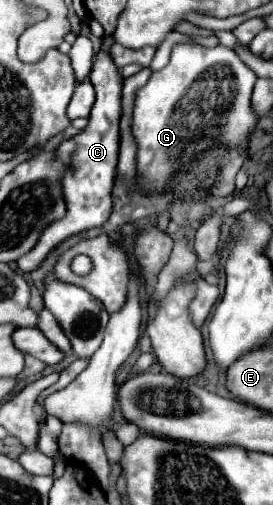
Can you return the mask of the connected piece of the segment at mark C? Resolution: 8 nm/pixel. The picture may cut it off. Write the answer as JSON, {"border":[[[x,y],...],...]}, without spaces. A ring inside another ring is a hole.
{"border":[[[106,35],[102,39],[100,51],[94,57],[90,81],[96,89],[96,103],[88,117],[86,129],[82,129],[76,137],[64,141],[56,149],[58,157],[70,165],[66,179],[62,181],[64,199],[68,205],[68,217],[64,217],[64,221],[56,221],[56,225],[50,225],[44,231],[44,237],[40,237],[40,245],[36,245],[36,249],[32,249],[28,257],[22,257],[18,261],[18,267],[24,273],[38,269],[42,261],[48,257],[48,253],[68,237],[84,233],[88,229],[102,227],[112,215],[112,187],[114,187],[118,153],[120,153],[120,117],[122,117],[122,75],[112,61],[110,55],[112,45],[114,45],[114,37]]]}

